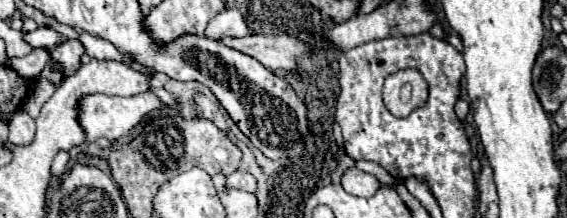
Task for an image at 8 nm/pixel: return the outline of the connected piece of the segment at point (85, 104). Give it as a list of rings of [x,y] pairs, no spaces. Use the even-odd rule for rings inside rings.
[[[147,89],[145,93],[139,93],[139,95],[131,95],[131,97],[89,95],[89,97],[85,97],[85,101],[81,101],[81,125],[85,129],[89,143],[99,137],[121,139],[121,137],[127,137],[143,121],[143,117],[147,117],[151,111],[159,111],[163,107],[167,107],[167,105],[151,89]]]

